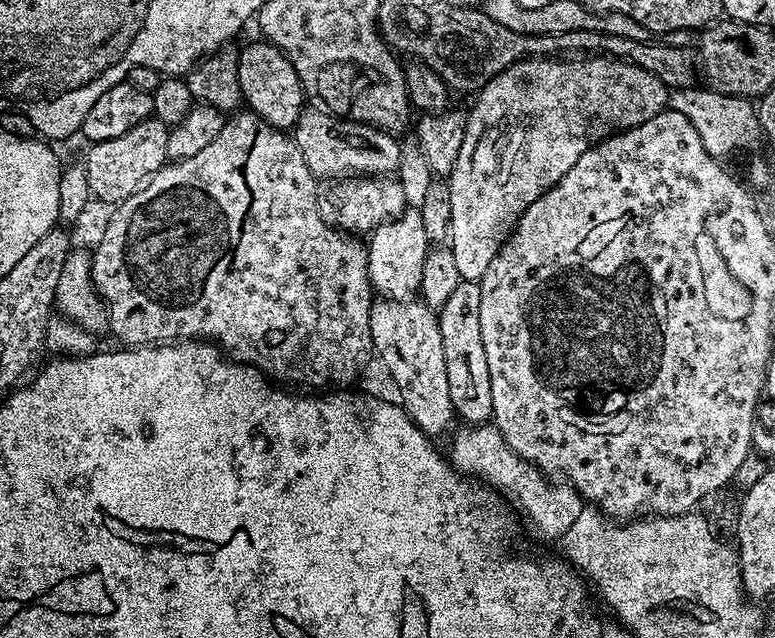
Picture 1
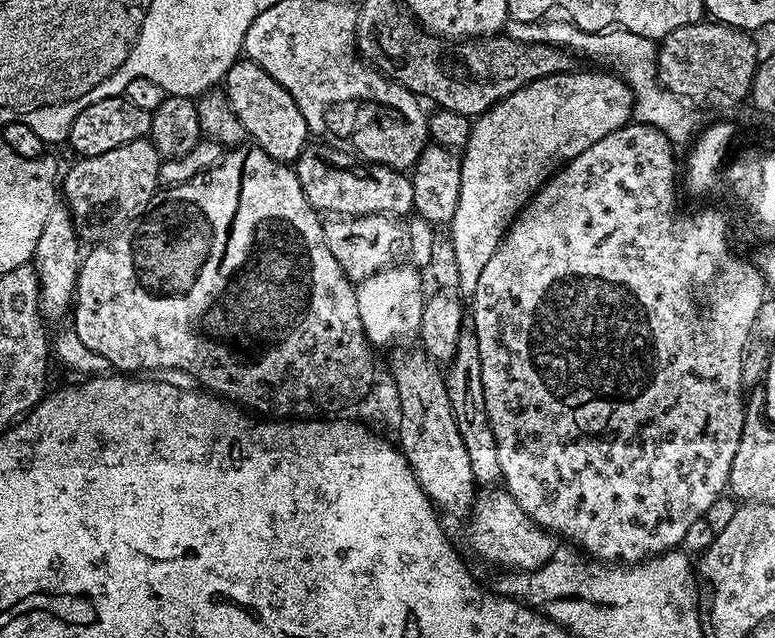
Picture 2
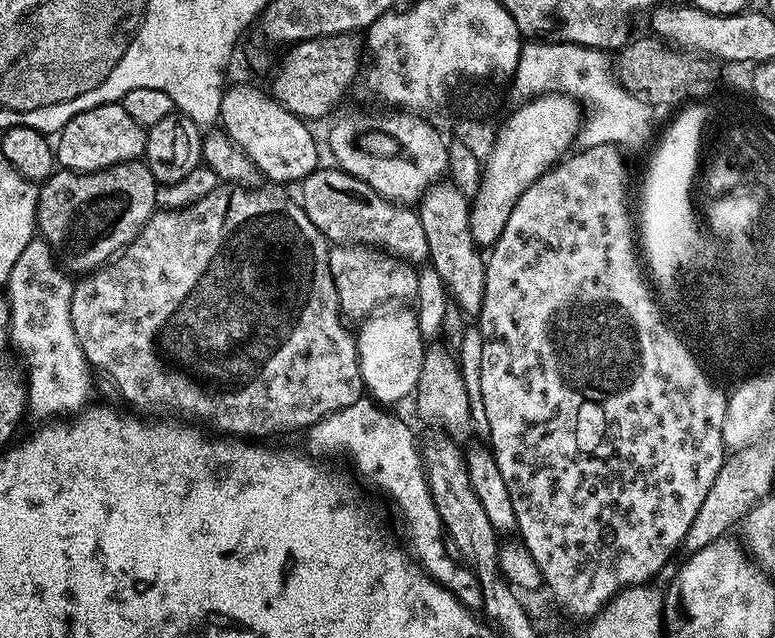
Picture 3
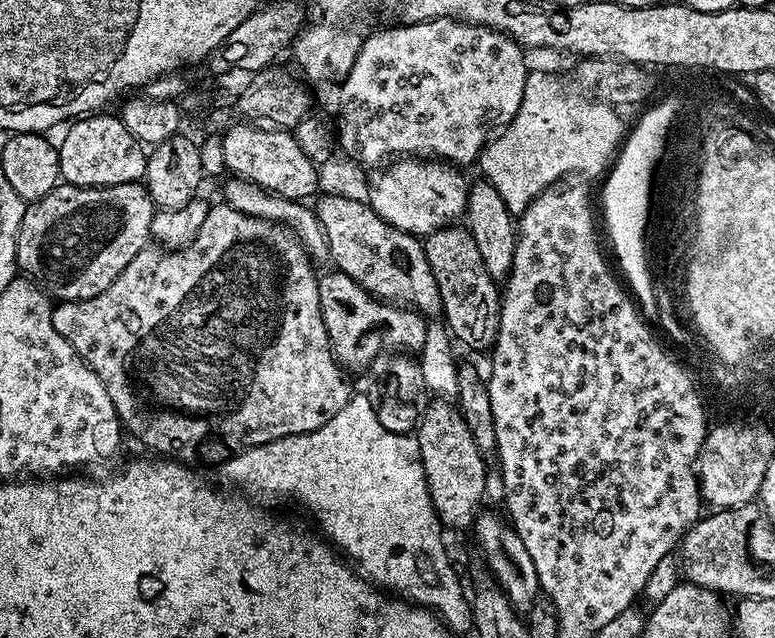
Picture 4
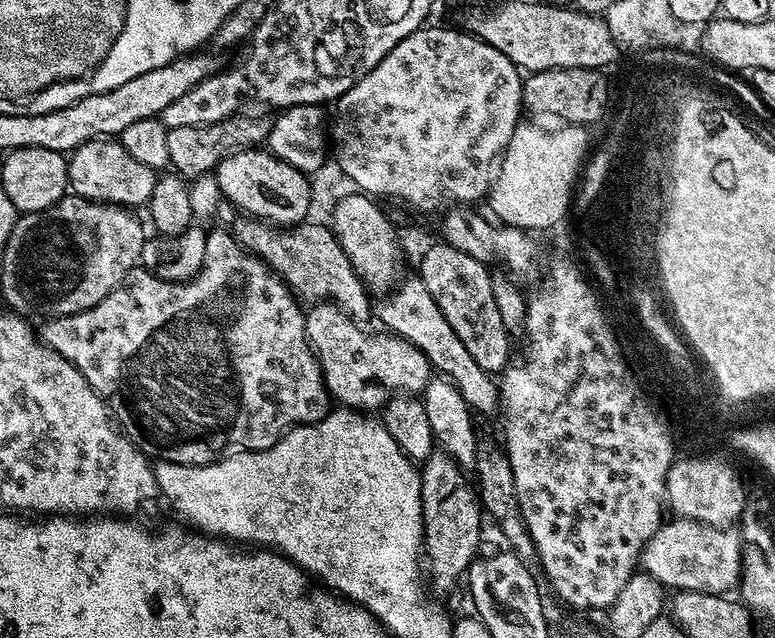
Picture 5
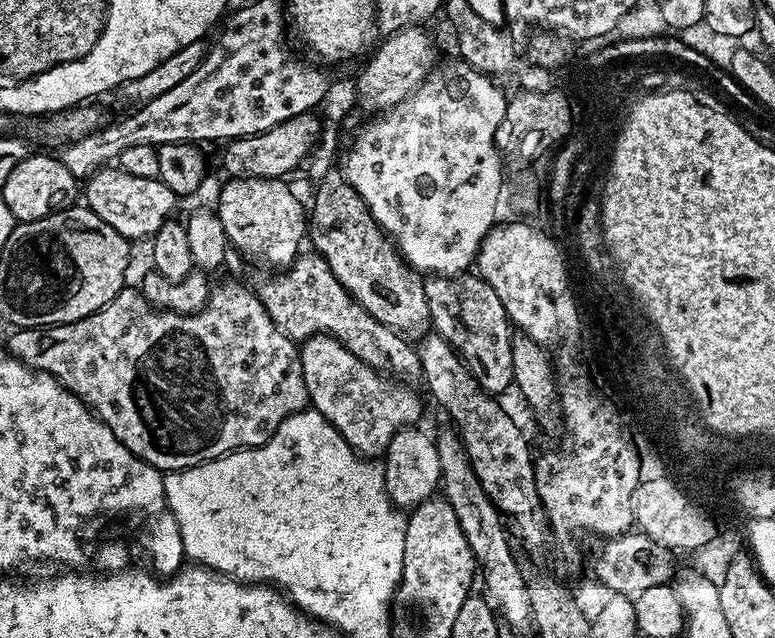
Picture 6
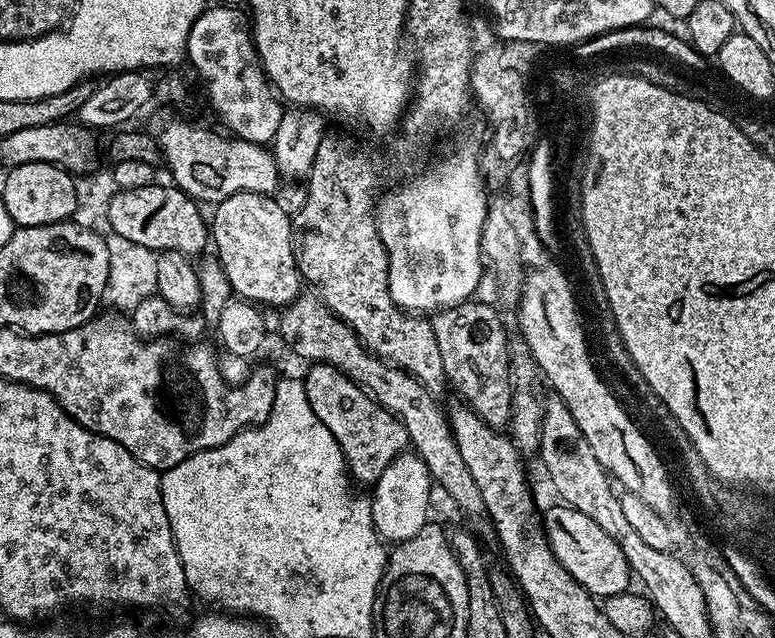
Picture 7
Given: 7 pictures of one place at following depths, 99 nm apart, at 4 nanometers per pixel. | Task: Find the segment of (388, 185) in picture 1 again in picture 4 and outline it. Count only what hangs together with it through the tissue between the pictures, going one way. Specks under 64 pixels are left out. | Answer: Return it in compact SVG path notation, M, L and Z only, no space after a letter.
M331 271L319 277L320 313L324 319L326 334L332 343L332 352L345 369L367 369L381 353L418 350L423 346L428 324L421 313L392 302L378 300L345 272Z

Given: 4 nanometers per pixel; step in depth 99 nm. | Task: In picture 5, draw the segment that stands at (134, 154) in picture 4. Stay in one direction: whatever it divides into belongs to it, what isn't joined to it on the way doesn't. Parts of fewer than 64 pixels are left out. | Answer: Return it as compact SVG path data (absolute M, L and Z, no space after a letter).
M116 138L88 140L75 148L67 161L69 189L83 200L94 200L98 204L147 205L158 179L157 173L150 166L142 166L142 162L133 158Z

